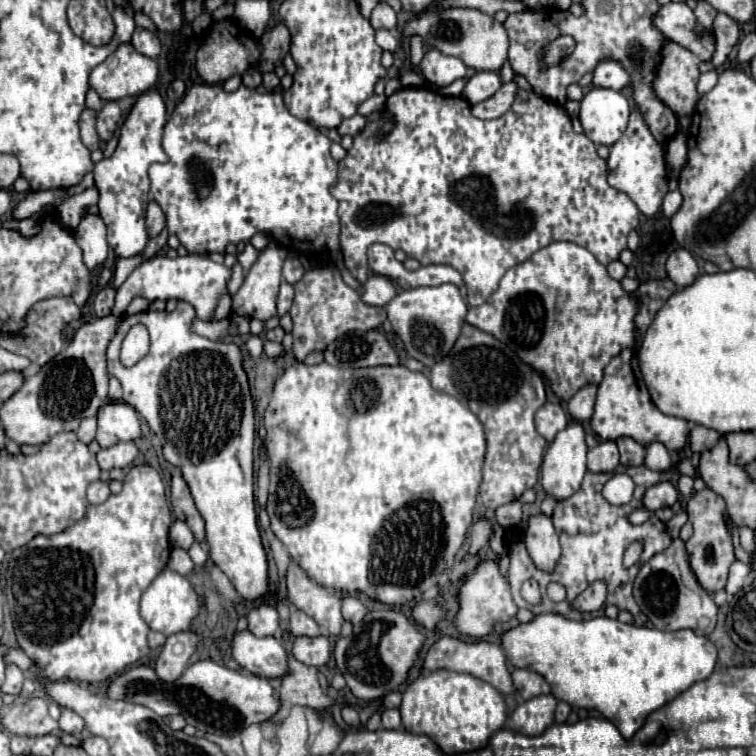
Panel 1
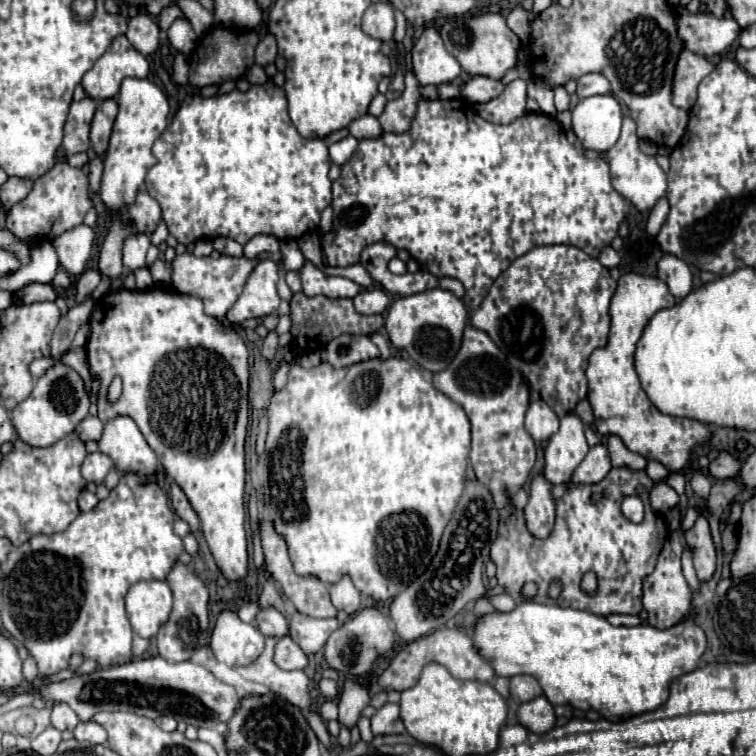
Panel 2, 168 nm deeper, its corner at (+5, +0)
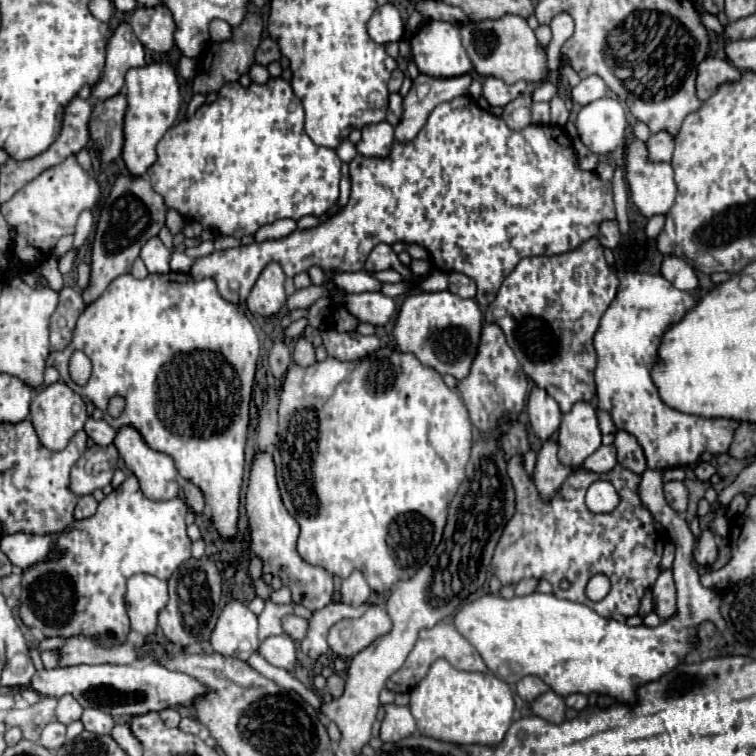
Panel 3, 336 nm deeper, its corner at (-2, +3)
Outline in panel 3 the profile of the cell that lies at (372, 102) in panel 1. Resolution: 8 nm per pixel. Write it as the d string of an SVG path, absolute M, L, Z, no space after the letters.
M391 94L389 96L389 108L387 108L387 122L389 124L397 124L399 118L401 118L401 112L403 112L403 104L401 104L401 96L399 94Z

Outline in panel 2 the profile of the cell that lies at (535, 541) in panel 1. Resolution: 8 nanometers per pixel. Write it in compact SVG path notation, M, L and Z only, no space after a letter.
M536 475L530 483L530 499L524 507L526 525L536 537L548 537L554 527L554 497L552 483L544 479L544 475Z

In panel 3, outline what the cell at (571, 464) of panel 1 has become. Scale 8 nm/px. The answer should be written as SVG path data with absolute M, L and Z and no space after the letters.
M577 402L571 408L571 412L563 414L563 420L561 420L561 428L559 428L559 462L567 468L579 468L583 464L583 460L589 454L593 454L599 446L601 446L601 432L599 432L599 424L597 424L595 406L591 406L587 402Z

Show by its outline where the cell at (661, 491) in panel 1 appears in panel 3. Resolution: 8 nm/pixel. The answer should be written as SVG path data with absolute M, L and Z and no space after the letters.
M665 482L665 498L673 510L687 510L687 488L683 486L683 482Z

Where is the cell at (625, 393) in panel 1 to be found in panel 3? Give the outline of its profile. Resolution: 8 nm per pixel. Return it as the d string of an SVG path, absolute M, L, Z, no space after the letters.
M621 272L619 280L617 296L603 314L601 326L593 338L597 350L597 408L607 410L619 430L639 440L647 466L653 470L693 464L703 452L727 452L737 428L735 420L711 420L677 412L661 402L651 380L651 366L657 360L659 340L673 322L679 322L685 312L695 306L693 292L677 290L661 274Z

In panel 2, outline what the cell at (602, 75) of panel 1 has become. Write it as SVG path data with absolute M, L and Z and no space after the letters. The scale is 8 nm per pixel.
M588 73L578 79L578 89L576 89L578 99L586 99L592 95L606 95L608 91L610 91L608 79L604 79L604 75L600 73Z

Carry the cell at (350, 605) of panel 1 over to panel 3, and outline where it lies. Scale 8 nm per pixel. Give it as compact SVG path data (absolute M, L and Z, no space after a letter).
M355 570L349 578L343 580L343 586L341 586L341 596L343 596L343 602L345 604L351 604L351 606L361 606L369 600L369 584L365 580L365 576Z

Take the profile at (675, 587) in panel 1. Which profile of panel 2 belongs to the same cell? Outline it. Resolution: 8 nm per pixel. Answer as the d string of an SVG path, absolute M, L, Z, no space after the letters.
M672 531L672 533L674 535L668 535L668 539L666 539L666 545L658 557L656 569L644 581L642 605L644 605L644 611L648 613L648 623L658 629L668 629L668 627L676 625L684 615L690 613L690 587L688 587L688 583L682 575L682 567L680 567L680 557L682 557L684 545L682 545L680 533L678 531Z

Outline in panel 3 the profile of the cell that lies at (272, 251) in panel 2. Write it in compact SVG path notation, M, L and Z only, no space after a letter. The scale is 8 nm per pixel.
M277 220L273 224L267 224L263 228L259 228L259 232L255 234L255 242L265 242L265 240L279 240L283 236L289 236L291 232L297 230L297 222L295 220Z

